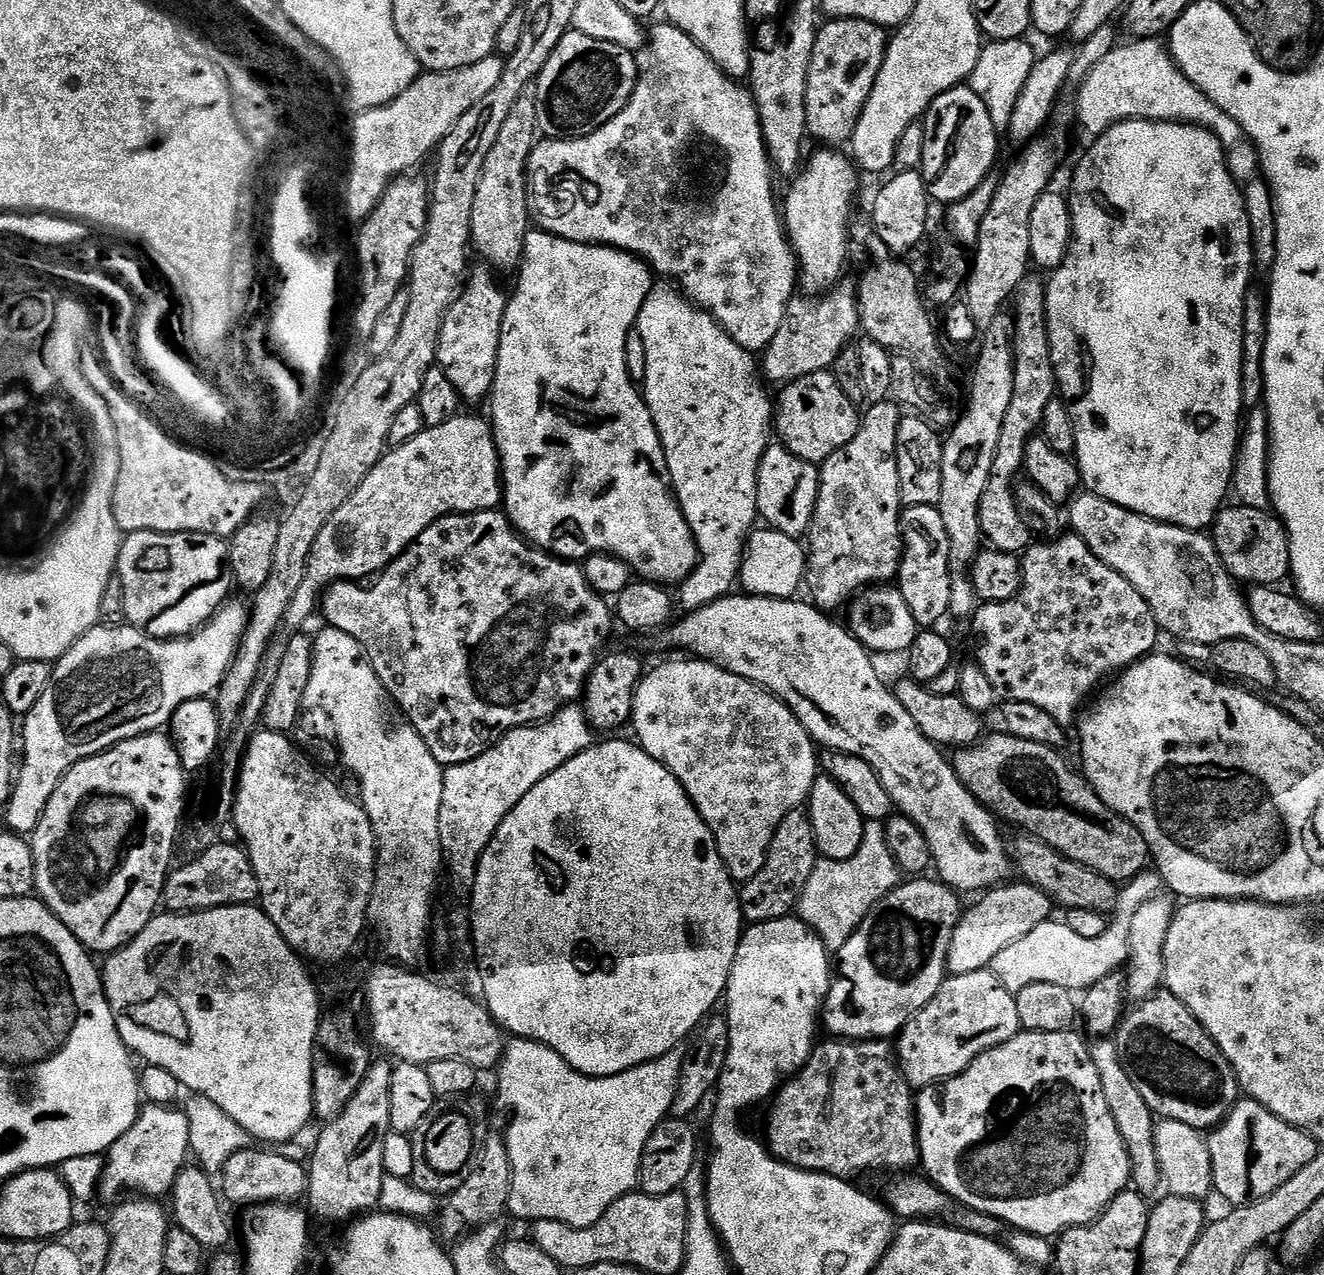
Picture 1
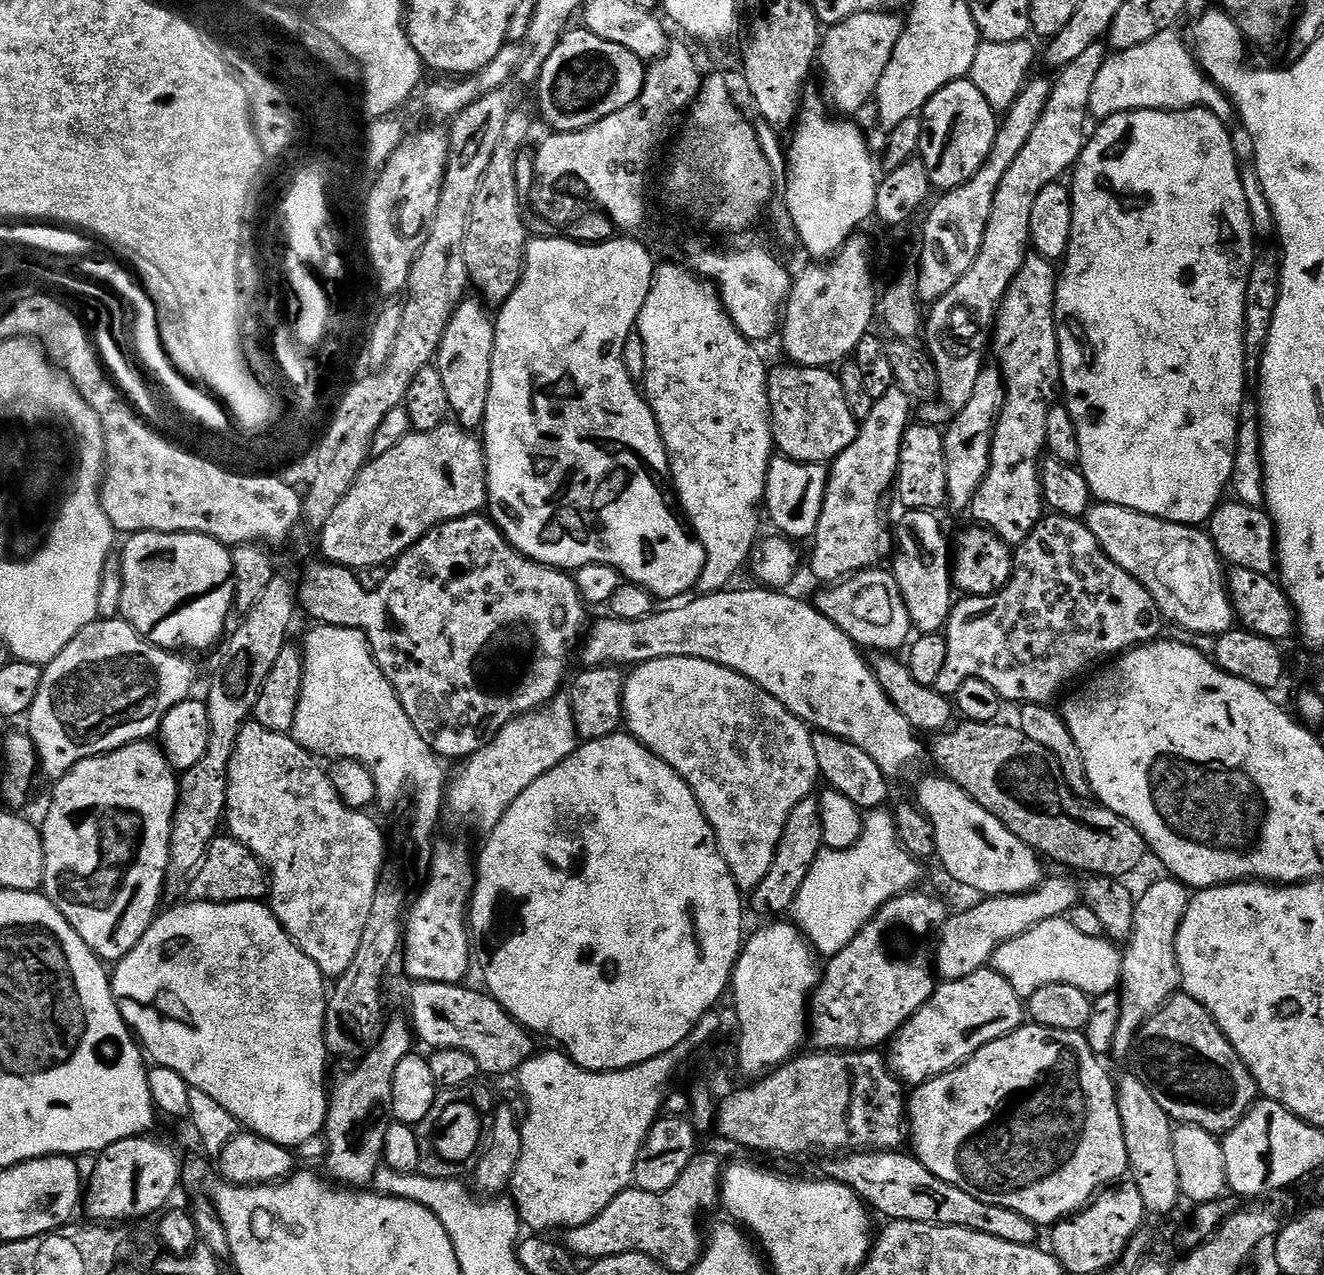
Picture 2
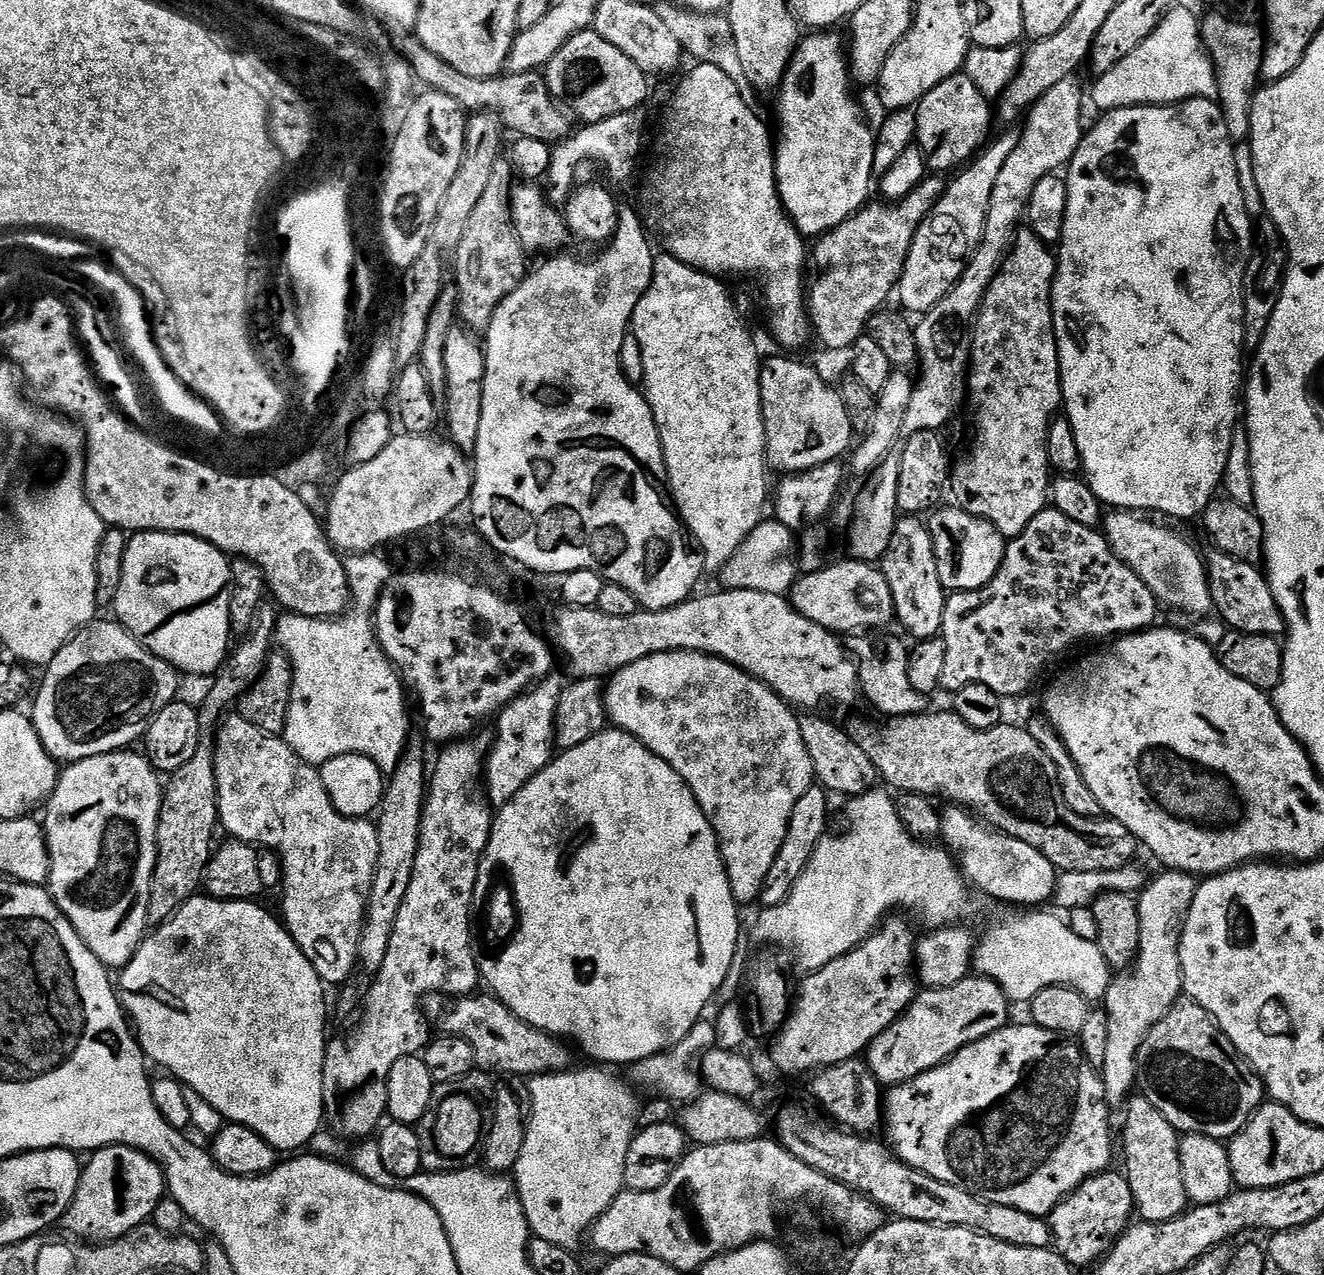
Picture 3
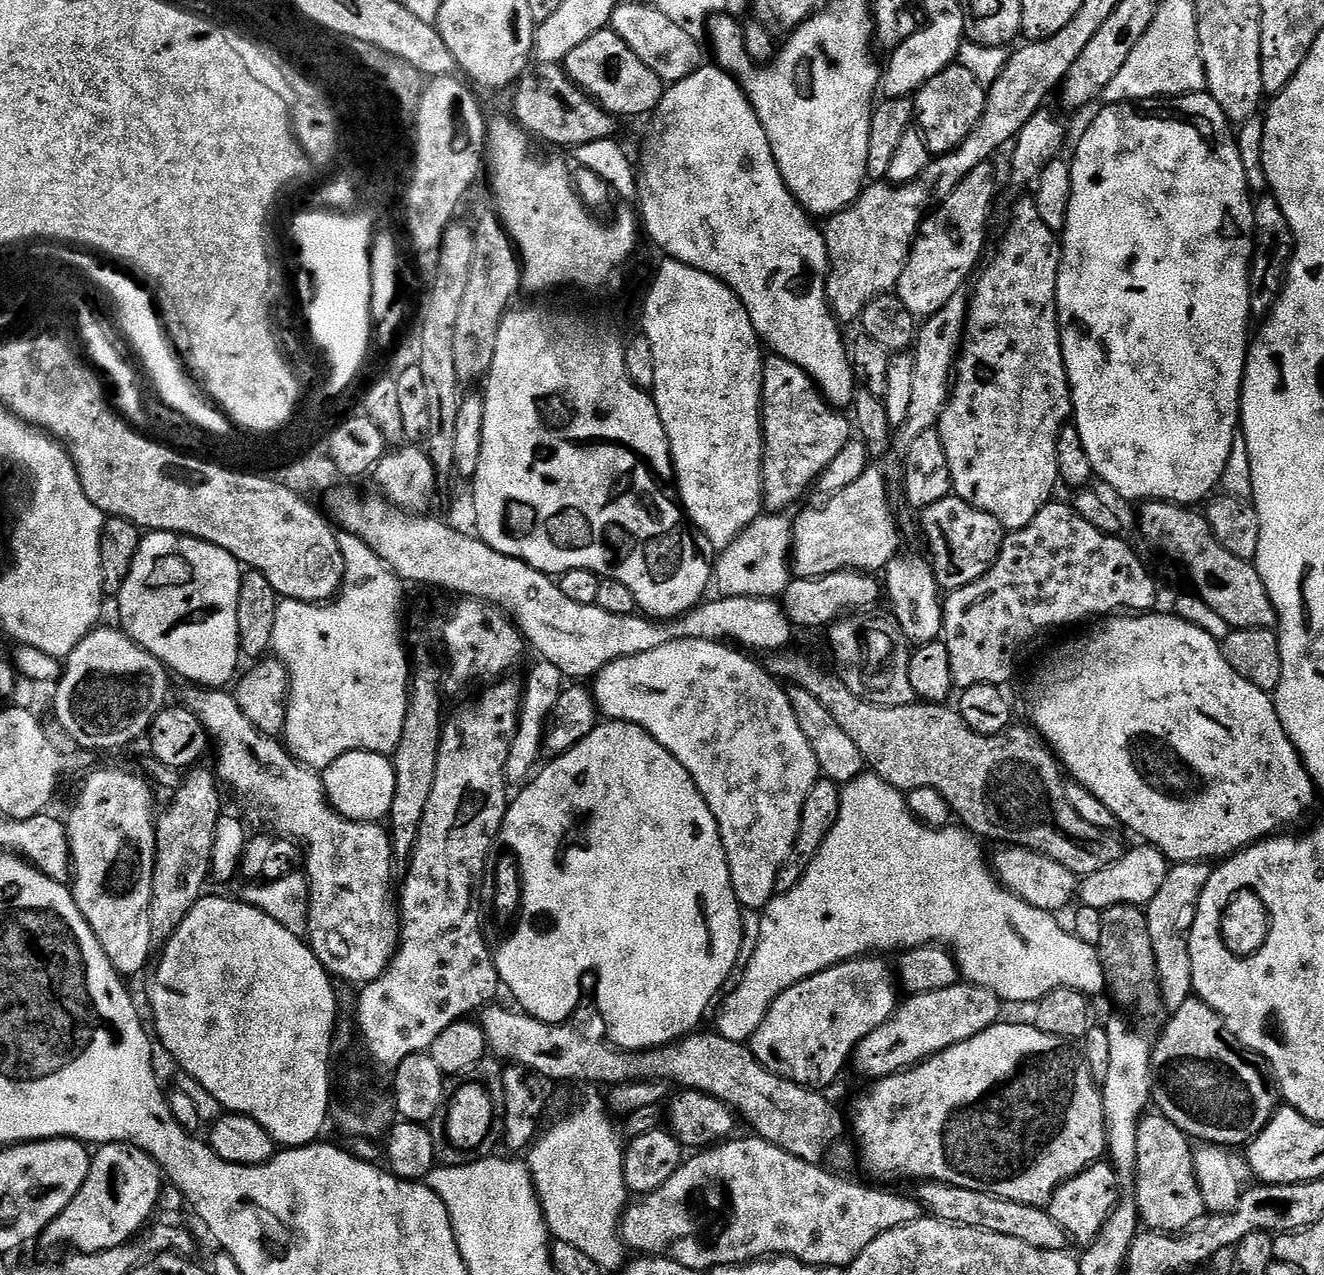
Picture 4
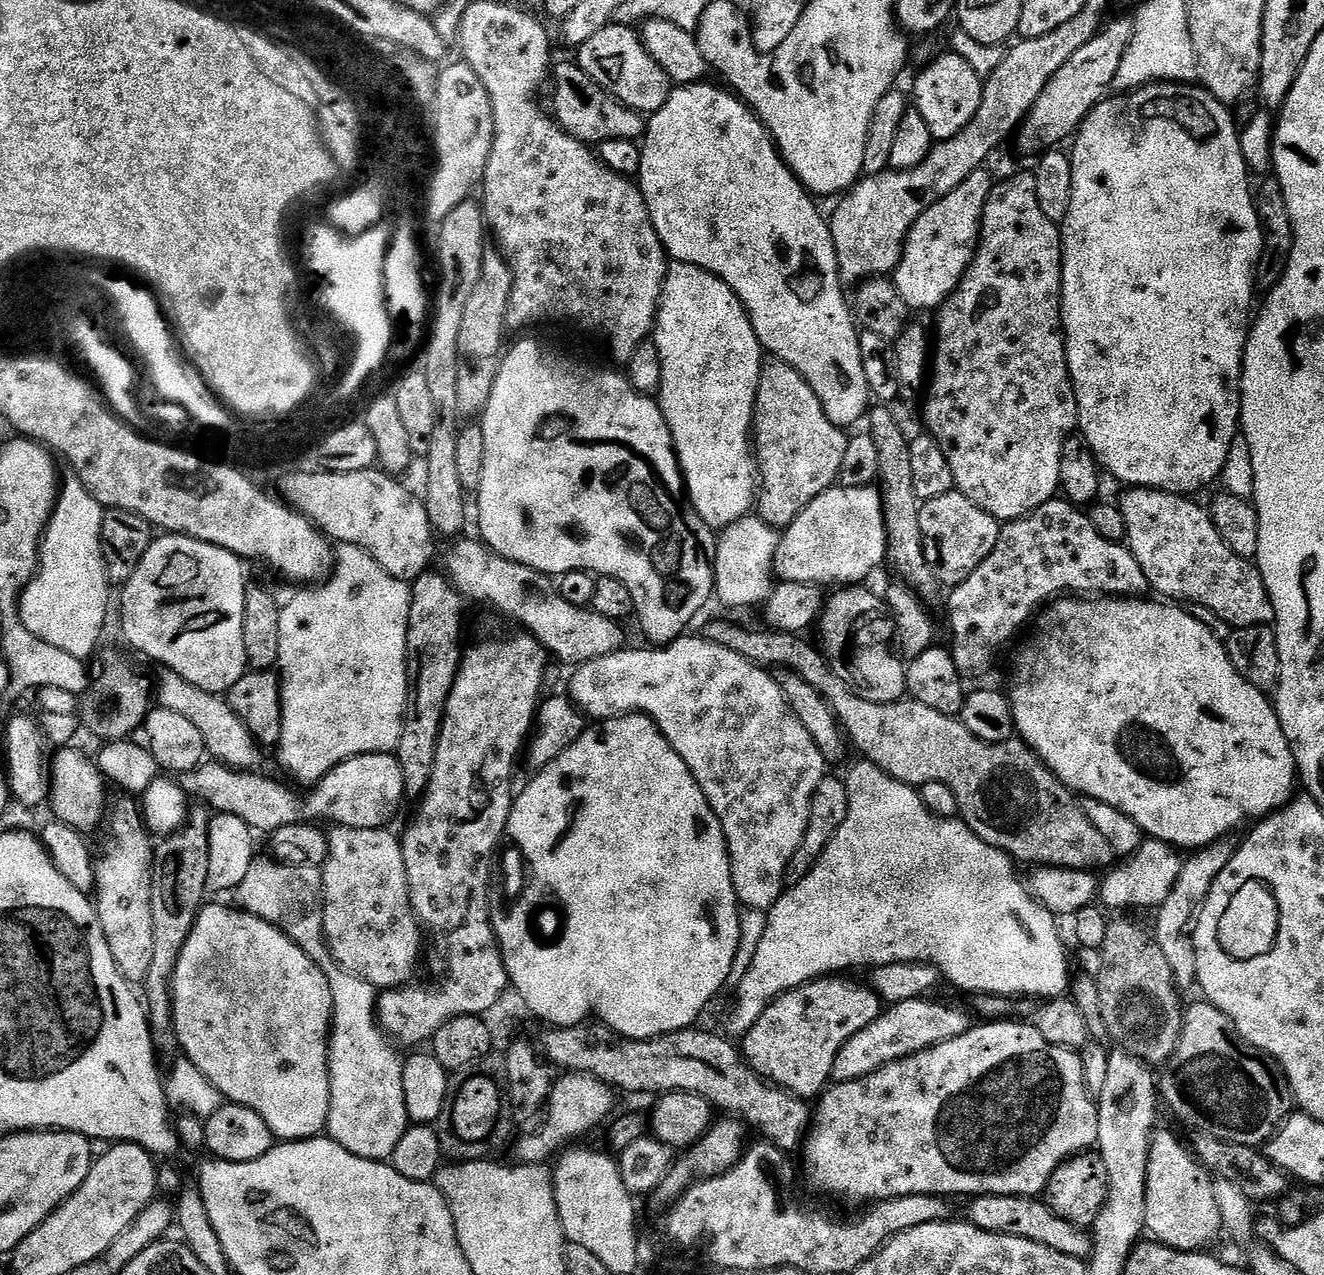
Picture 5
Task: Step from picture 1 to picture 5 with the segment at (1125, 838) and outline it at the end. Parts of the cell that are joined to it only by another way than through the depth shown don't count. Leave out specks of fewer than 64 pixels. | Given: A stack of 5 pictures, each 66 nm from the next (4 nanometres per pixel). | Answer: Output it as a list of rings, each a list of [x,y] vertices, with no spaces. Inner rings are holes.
[[[716,620],[709,626],[706,636],[718,646],[726,646],[726,650],[742,654],[742,658],[754,662],[760,668],[796,672],[806,682],[810,682],[810,686],[814,686],[814,690],[822,694],[824,701],[831,704],[833,714],[839,720],[855,751],[857,748],[863,759],[878,766],[896,780],[913,786],[926,782],[946,782],[946,786],[954,790],[954,798],[958,798],[959,819],[967,824],[971,832],[978,834],[982,842],[1001,848],[1013,861],[1025,860],[1026,863],[1032,864],[1031,866],[1045,868],[1107,869],[1117,859],[1110,842],[1102,836],[1094,823],[1090,822],[1077,797],[1036,757],[1036,753],[1023,740],[1013,738],[997,744],[982,742],[982,738],[974,738],[974,734],[966,730],[959,718],[947,716],[938,710],[930,710],[930,706],[922,706],[922,702],[911,698],[885,704],[870,702],[862,698],[846,682],[842,682],[838,674],[834,674],[823,651],[815,643],[812,645],[810,641],[804,640],[808,638],[795,632],[763,631],[751,632],[732,620]]]

